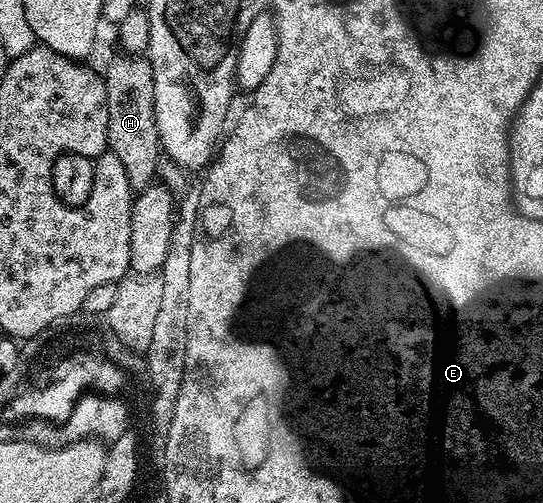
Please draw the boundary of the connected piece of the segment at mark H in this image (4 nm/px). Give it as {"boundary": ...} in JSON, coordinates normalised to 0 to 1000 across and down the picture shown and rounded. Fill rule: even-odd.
{"boundary":[[[215,105],[190,139],[197,185],[197,292],[227,326],[247,382],[284,362],[289,322],[300,316],[285,249],[285,161],[265,107]]]}

